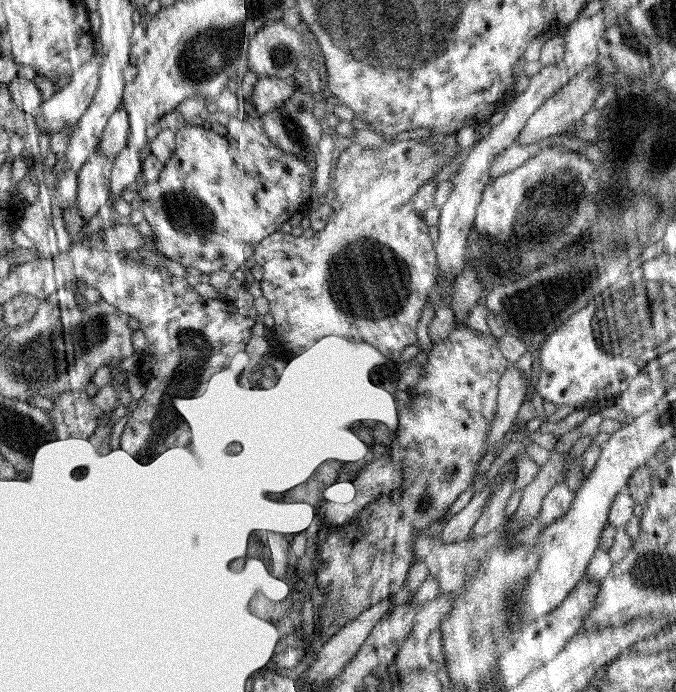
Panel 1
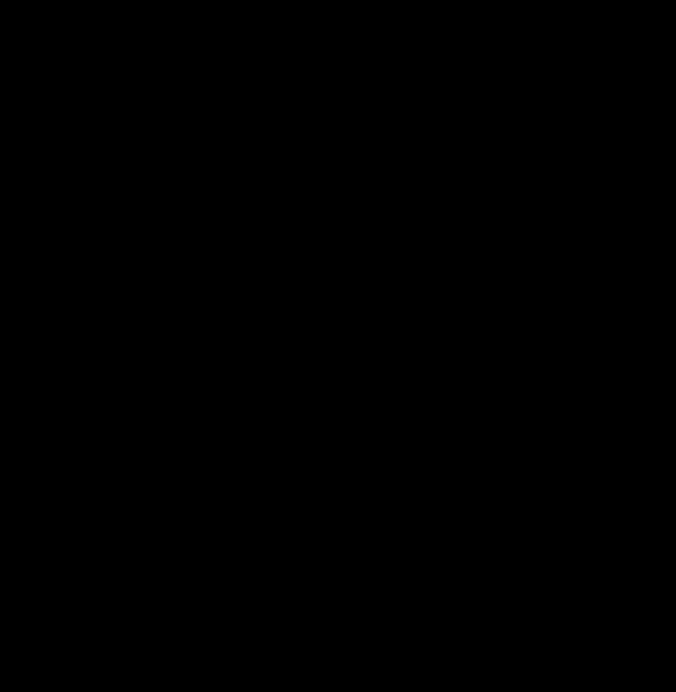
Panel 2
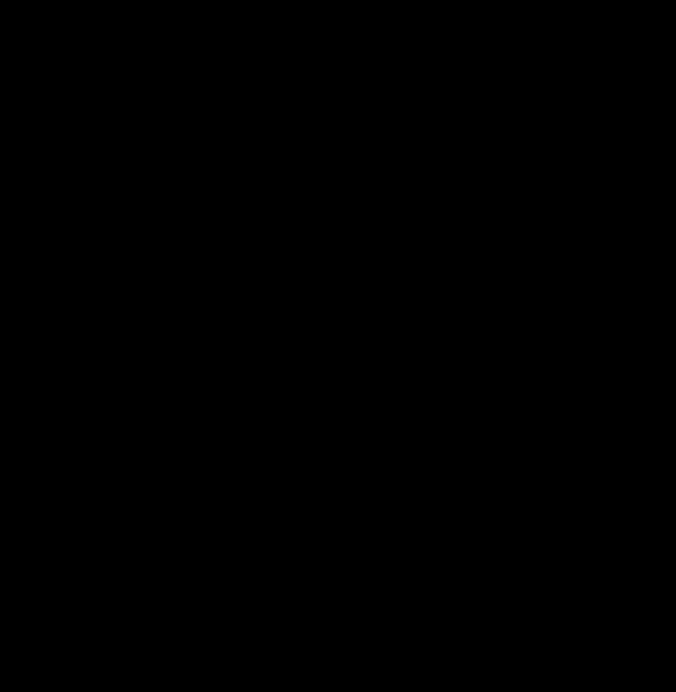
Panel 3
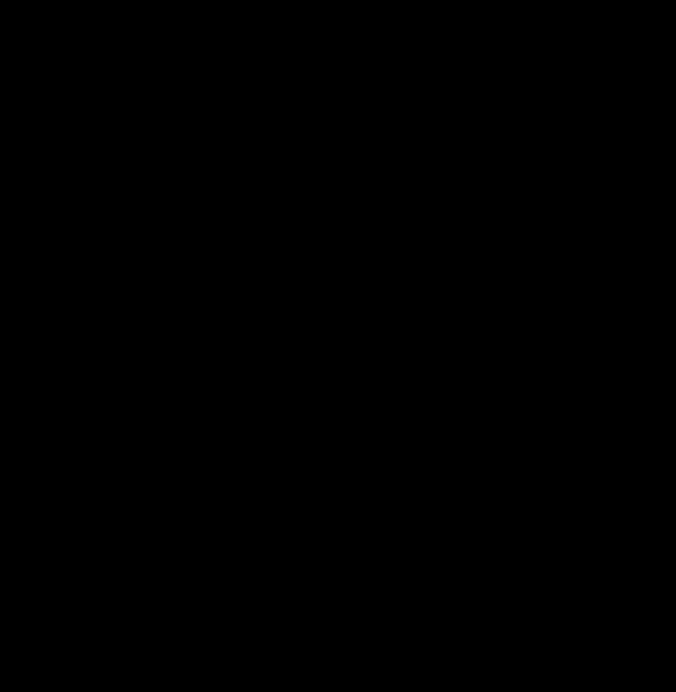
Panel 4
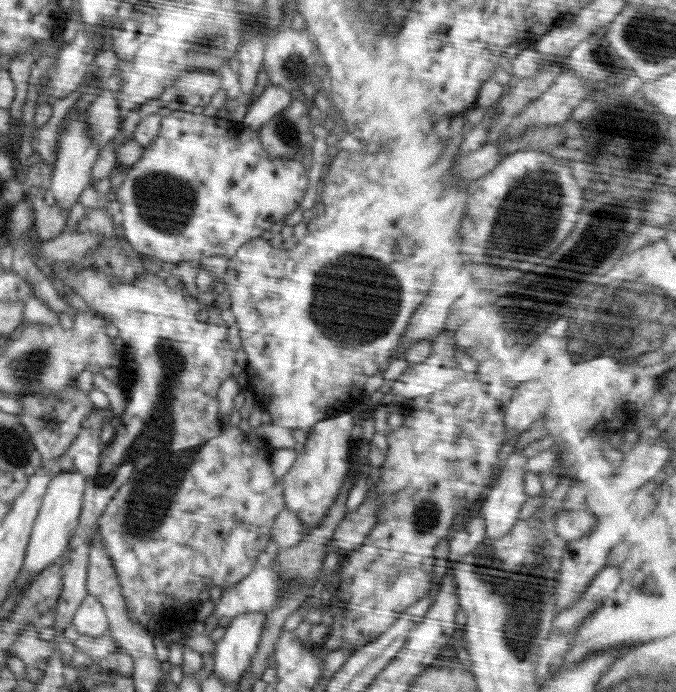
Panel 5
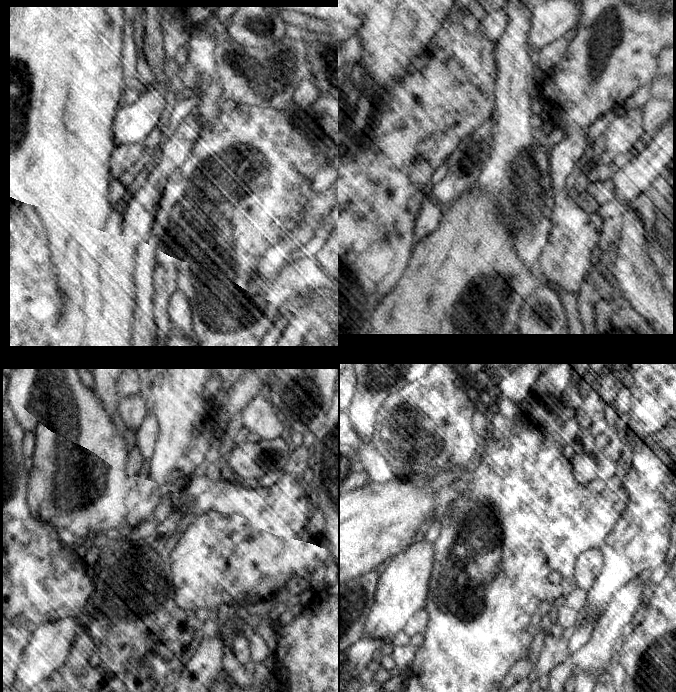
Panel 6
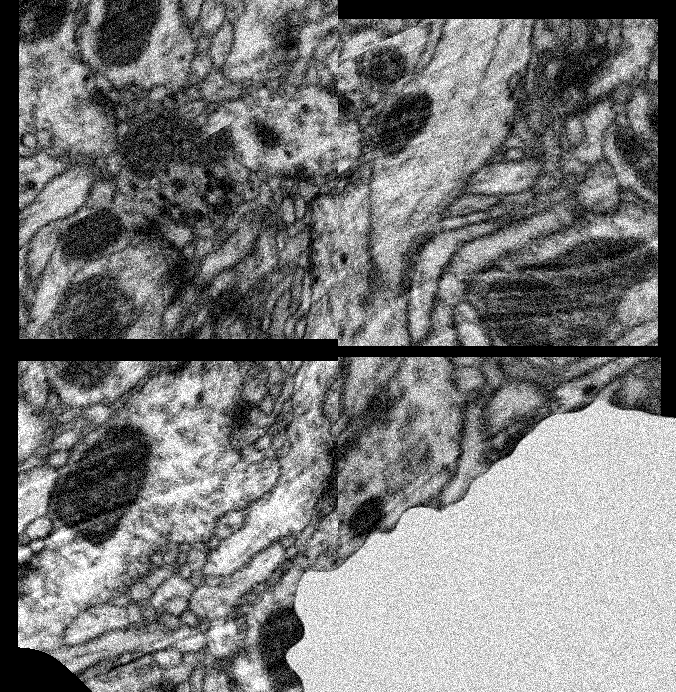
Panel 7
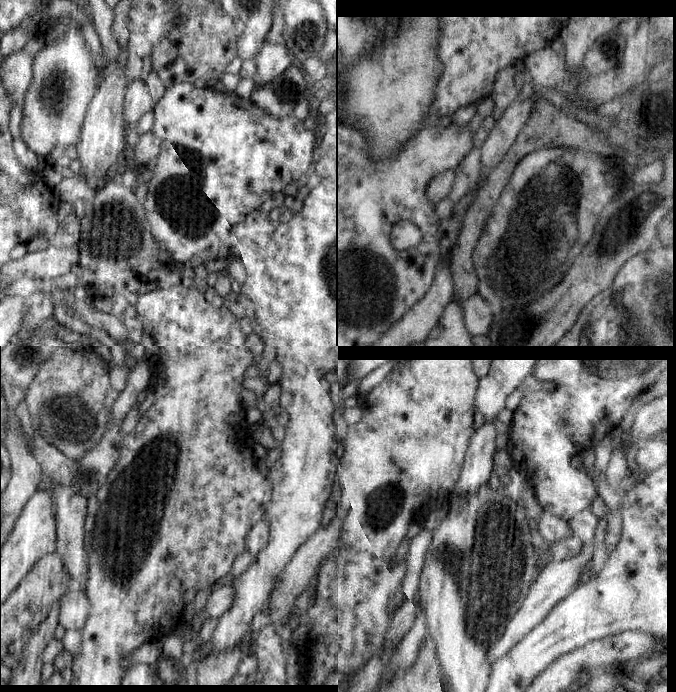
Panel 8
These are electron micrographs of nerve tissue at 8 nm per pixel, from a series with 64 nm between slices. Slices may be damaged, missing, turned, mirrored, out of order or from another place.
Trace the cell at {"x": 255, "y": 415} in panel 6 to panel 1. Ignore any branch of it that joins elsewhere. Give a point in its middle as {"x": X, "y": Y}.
{"x": 269, "y": 91}

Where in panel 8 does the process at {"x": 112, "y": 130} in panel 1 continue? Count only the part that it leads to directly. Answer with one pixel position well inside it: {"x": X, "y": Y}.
{"x": 139, "y": 98}

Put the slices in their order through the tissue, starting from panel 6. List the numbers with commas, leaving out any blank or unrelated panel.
6, 7, 8, 5, 1

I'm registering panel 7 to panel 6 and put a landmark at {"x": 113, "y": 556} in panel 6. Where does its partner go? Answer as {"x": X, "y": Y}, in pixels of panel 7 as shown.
{"x": 146, "y": 116}

